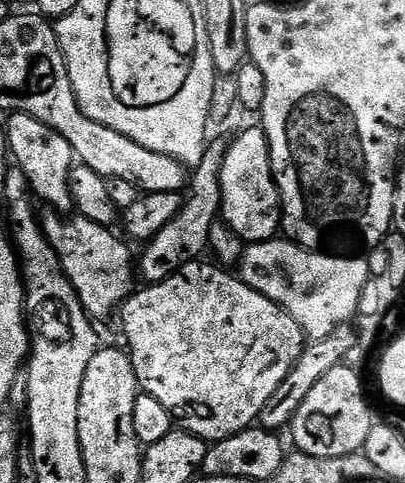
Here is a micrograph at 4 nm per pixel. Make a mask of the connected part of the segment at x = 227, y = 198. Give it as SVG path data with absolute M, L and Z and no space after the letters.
M254 125L229 140L223 169L219 173L222 187L221 222L230 226L232 233L242 238L243 244L261 245L275 238L282 225L282 202L272 173L272 157L268 137L261 126Z

